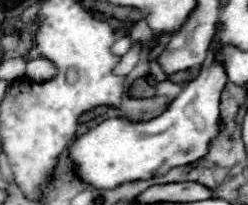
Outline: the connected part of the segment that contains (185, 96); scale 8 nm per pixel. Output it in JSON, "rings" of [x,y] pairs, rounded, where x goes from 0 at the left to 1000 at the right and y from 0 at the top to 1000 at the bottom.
{"rings":[[[847,254],[798,380],[758,400],[734,459],[637,576],[573,605],[540,605],[500,576],[435,576],[298,683],[282,751],[339,888],[387,917],[468,917],[524,878],[653,859],[702,810],[742,810],[815,771],[839,741],[847,683],[879,654],[879,498],[911,390],[919,371],[895,312],[879,312]]]}

